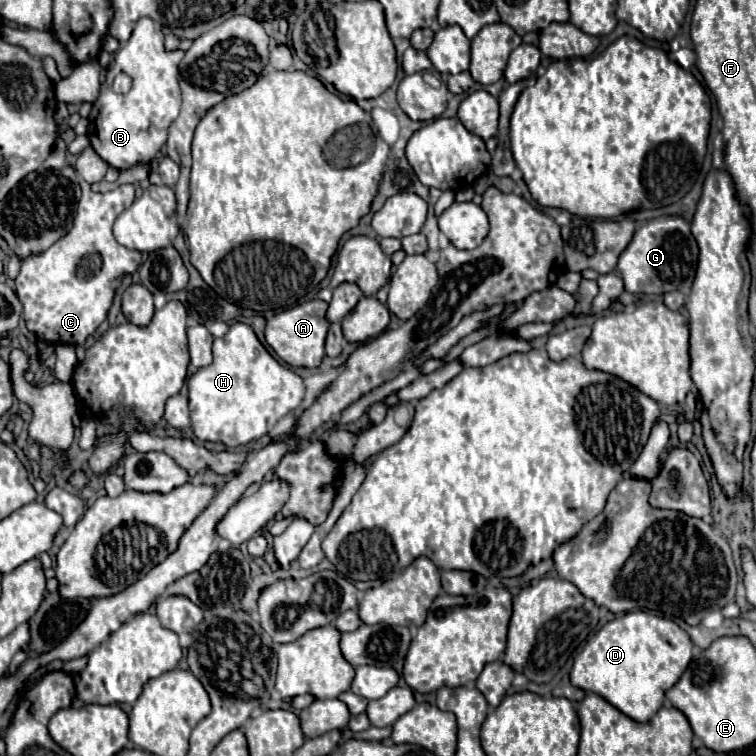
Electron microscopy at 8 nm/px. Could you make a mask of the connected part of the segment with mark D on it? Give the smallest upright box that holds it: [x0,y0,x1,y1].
[570,610,693,722]

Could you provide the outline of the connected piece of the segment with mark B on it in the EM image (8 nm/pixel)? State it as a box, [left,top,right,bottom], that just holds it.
[90,18,184,170]

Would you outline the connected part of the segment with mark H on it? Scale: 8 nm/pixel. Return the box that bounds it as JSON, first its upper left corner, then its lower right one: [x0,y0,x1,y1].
[188,322,304,446]

